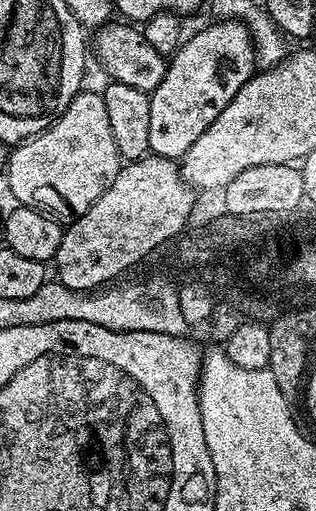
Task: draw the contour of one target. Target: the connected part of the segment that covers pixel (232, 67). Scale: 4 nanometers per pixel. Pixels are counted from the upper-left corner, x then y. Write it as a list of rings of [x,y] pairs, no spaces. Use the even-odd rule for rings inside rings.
[[[235,18],[212,23],[216,24],[206,25],[189,40],[187,37],[172,53],[162,82],[150,94],[151,155],[179,161],[257,71],[256,48],[246,25]]]

